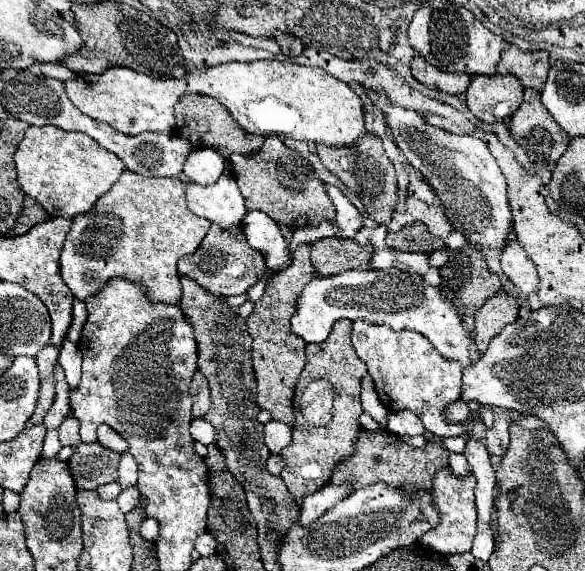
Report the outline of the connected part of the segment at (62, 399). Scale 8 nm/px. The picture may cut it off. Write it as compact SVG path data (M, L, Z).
M60 363L54 365L54 379L56 379L56 397L54 397L54 403L52 403L50 411L44 417L44 425L46 427L58 427L66 419L68 409L70 409L70 401L68 401L70 387L66 383L64 369L62 369Z

